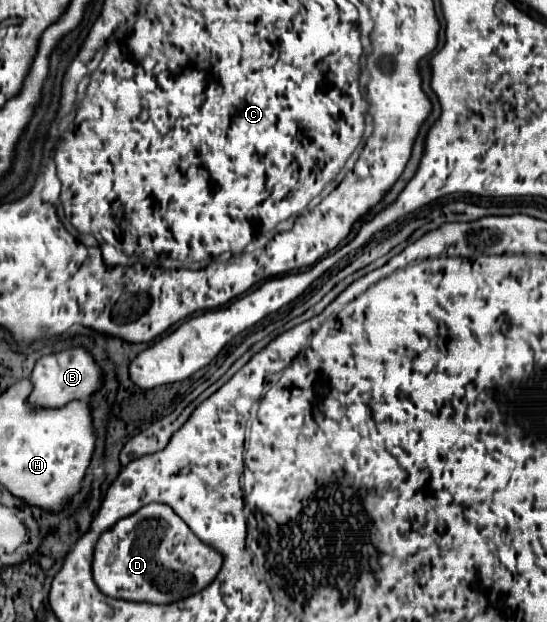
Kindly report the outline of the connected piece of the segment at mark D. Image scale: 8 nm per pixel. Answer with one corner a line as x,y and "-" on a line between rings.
149,503
99,535
93,551
93,581
107,595
125,601
169,605
203,591
219,573
221,555
201,543
169,505

